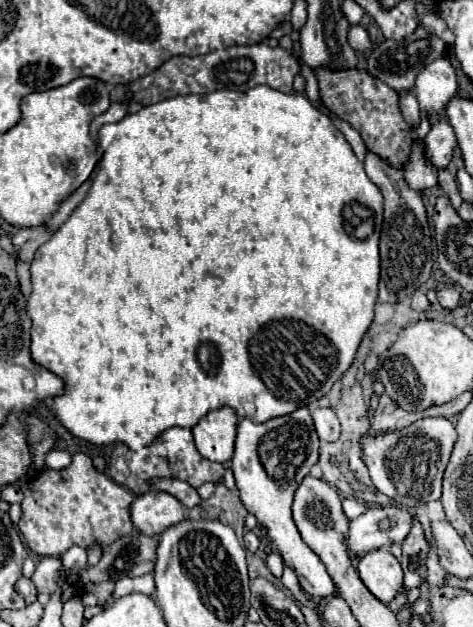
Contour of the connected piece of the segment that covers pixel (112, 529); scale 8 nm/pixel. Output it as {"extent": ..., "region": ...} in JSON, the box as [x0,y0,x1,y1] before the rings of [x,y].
{"extent":[18,454,134,558],"region":[[[74,454],[72,464],[62,470],[42,470],[34,480],[22,482],[22,518],[18,522],[32,552],[48,558],[62,558],[70,546],[92,548],[100,544],[108,548],[120,536],[128,536],[134,524],[130,520],[130,506],[134,494],[104,476],[92,466],[88,454]]]}

